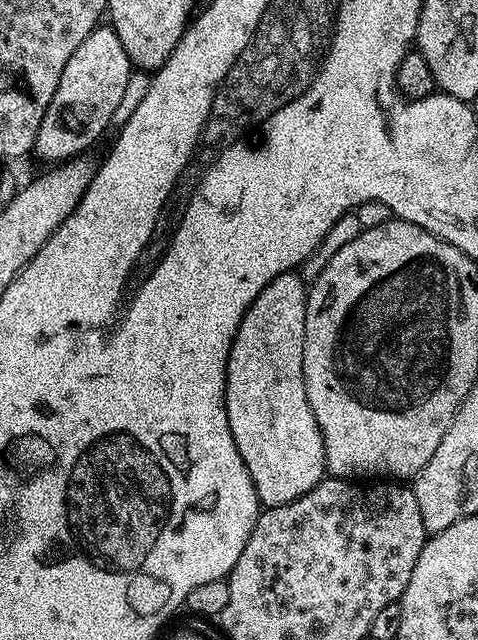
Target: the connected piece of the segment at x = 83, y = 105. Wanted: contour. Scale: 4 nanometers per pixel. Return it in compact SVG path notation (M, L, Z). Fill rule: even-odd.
M109 25L95 27L93 33L77 45L73 57L69 57L69 65L65 65L65 73L61 73L57 93L53 93L53 101L49 101L49 109L39 126L34 158L71 161L78 151L93 146L118 113L127 95L131 74L131 58L125 53L125 45L121 45L121 37Z

